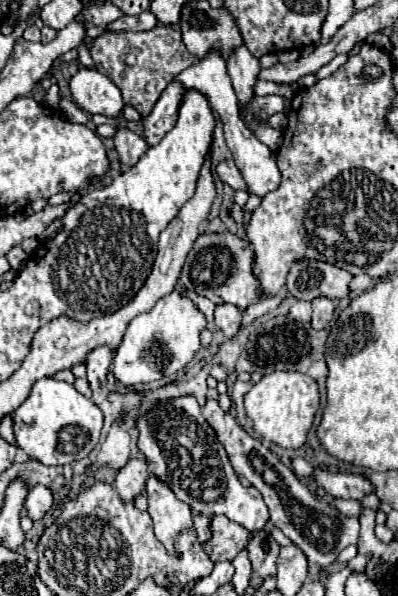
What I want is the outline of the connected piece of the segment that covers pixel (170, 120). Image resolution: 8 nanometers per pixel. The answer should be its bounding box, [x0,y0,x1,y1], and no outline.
[143,80,187,146]

